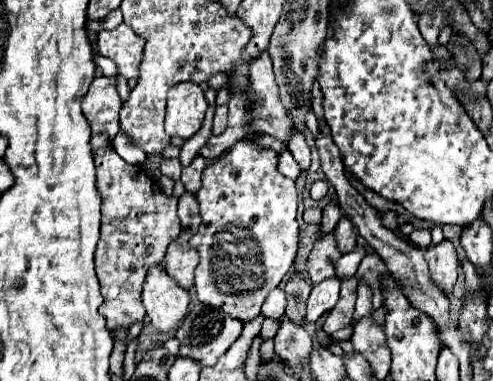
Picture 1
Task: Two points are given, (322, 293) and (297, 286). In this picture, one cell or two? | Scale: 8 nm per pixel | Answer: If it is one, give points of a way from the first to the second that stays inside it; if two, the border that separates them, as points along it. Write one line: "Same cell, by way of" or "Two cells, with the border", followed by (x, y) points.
Two cells, with the border (307, 322), (304, 319), (304, 315), (306, 312), (307, 300), (310, 296), (310, 293), (312, 292), (313, 286)

